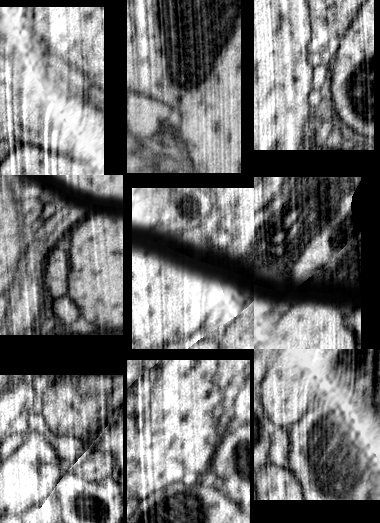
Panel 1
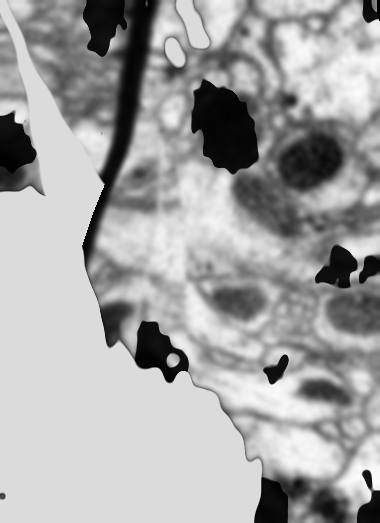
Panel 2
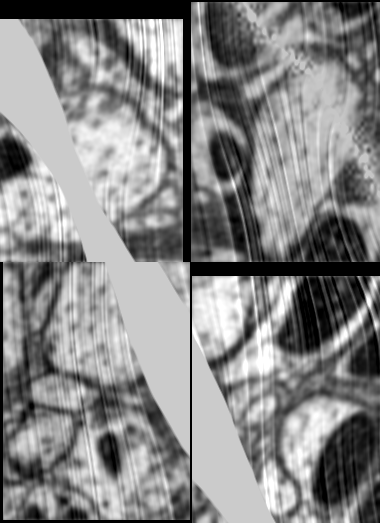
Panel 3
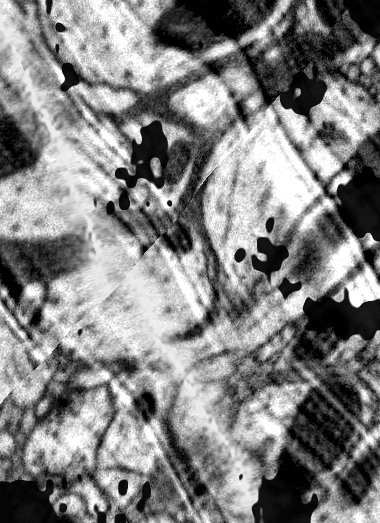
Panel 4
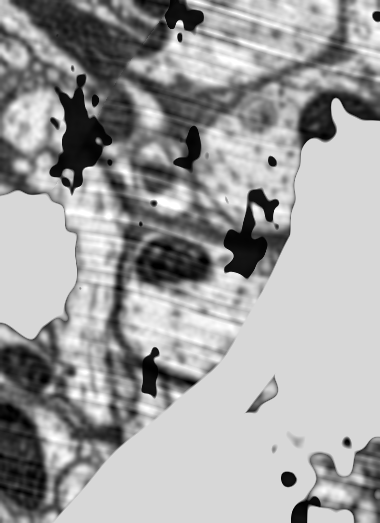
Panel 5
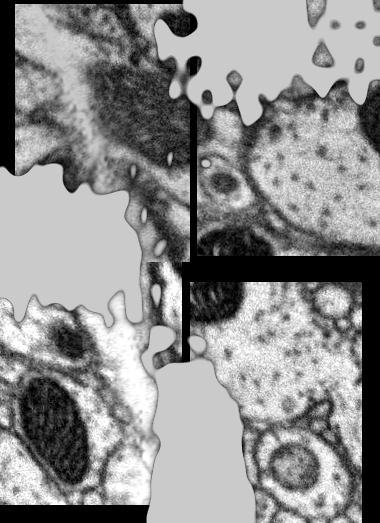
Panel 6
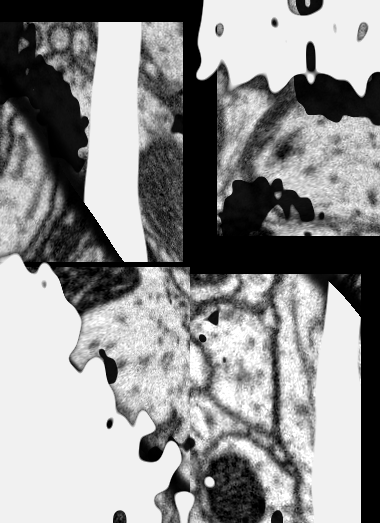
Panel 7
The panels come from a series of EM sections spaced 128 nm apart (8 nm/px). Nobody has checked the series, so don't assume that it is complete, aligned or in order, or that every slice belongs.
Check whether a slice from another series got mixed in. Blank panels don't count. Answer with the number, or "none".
2

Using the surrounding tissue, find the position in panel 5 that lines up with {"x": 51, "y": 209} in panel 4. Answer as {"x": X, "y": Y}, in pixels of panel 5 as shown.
{"x": 282, "y": 193}

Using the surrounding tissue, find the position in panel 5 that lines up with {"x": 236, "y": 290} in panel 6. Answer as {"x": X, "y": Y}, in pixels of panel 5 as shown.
{"x": 220, "y": 263}

